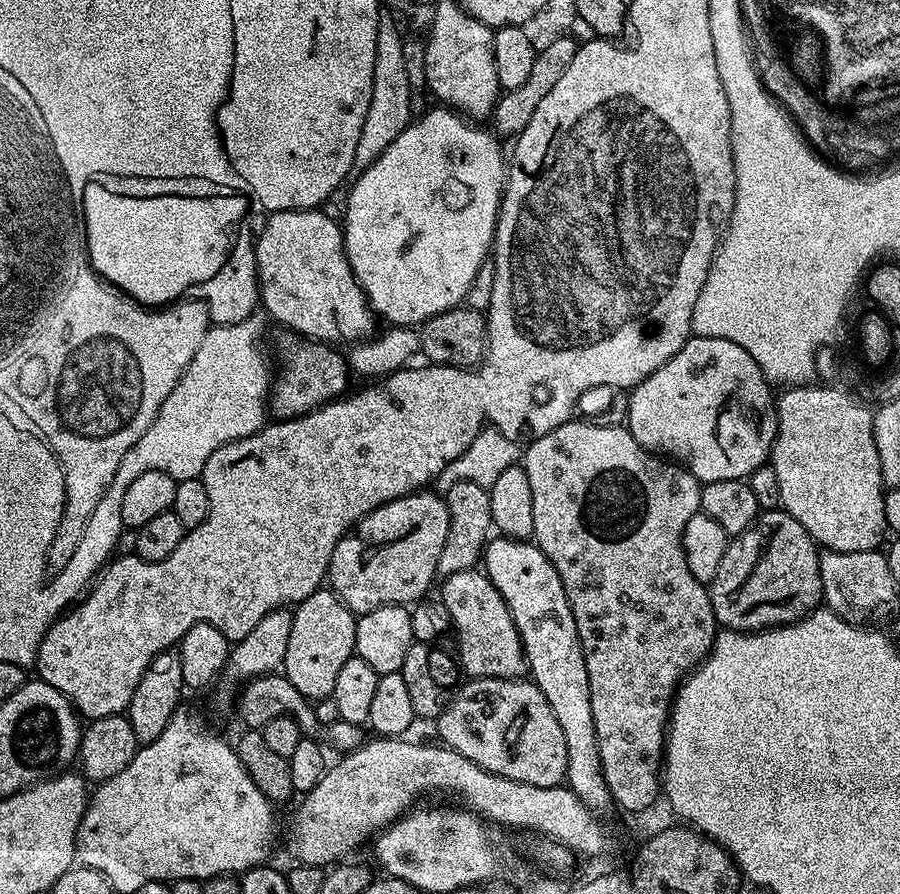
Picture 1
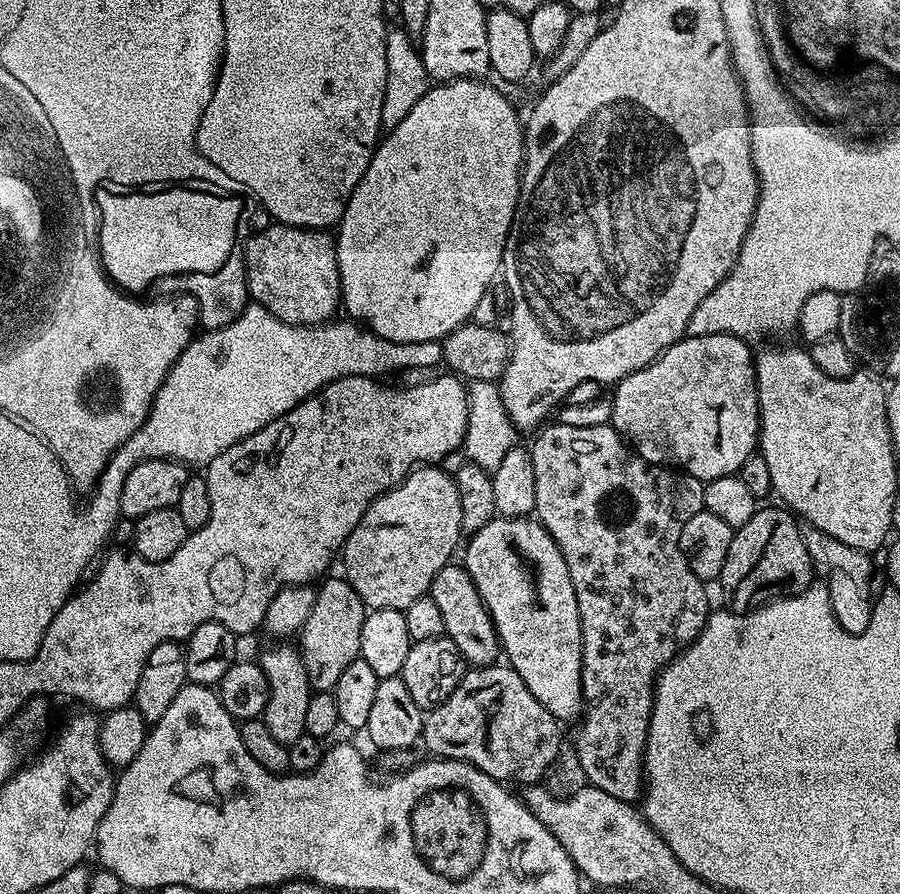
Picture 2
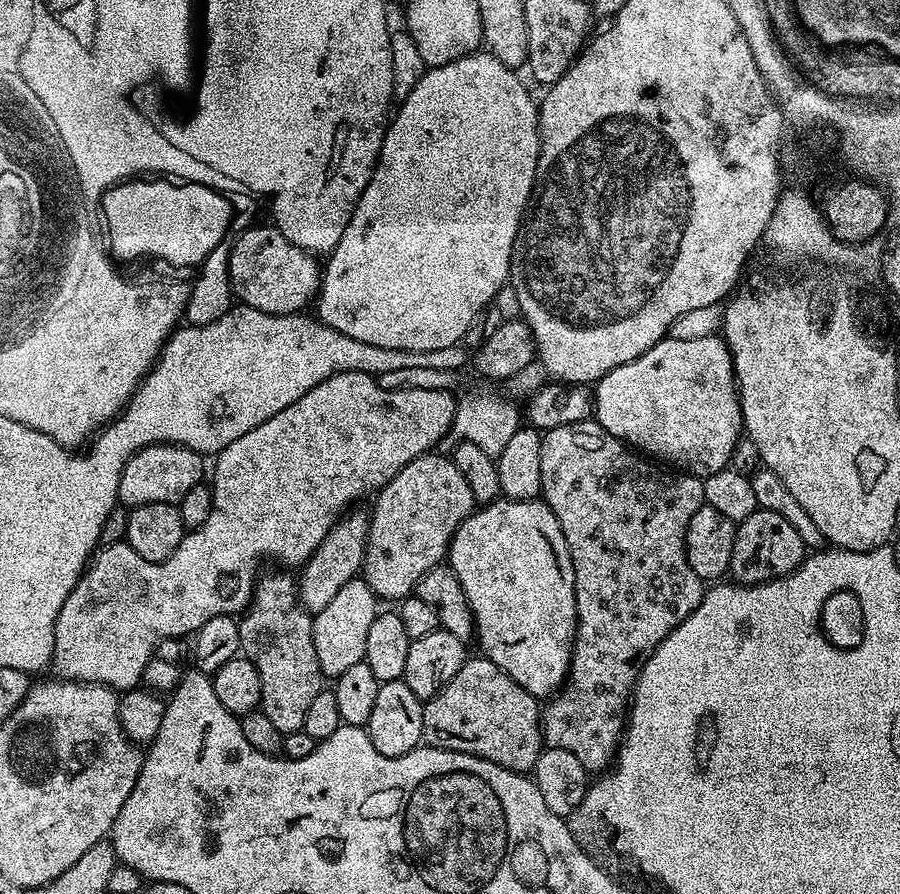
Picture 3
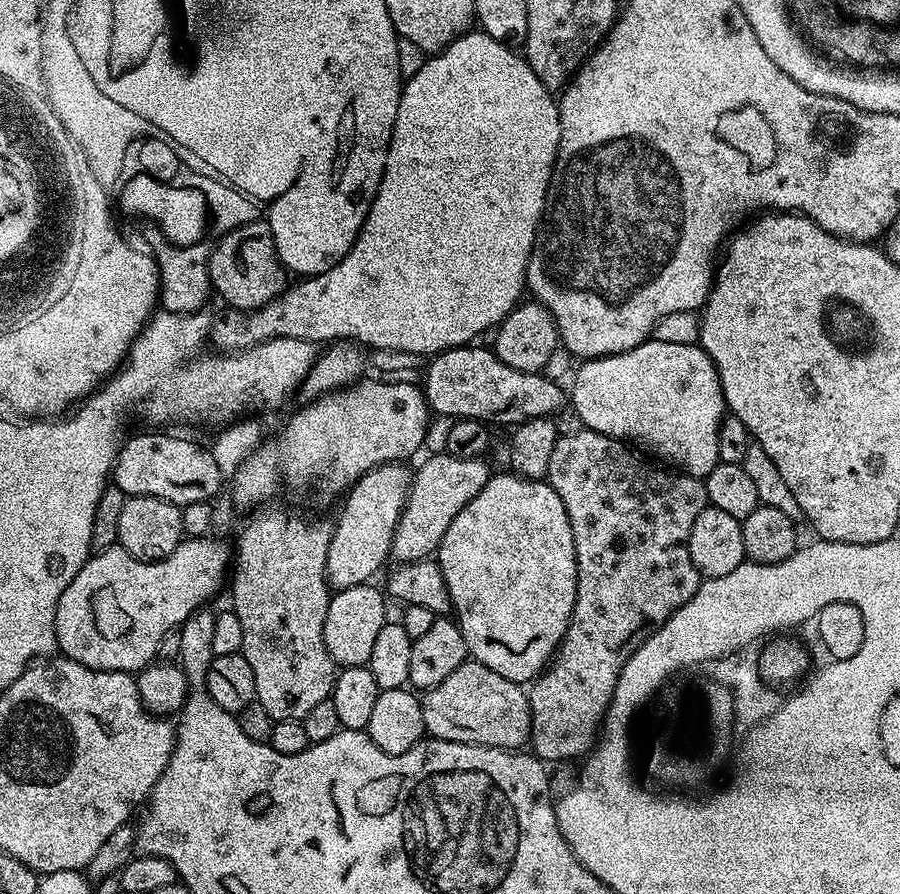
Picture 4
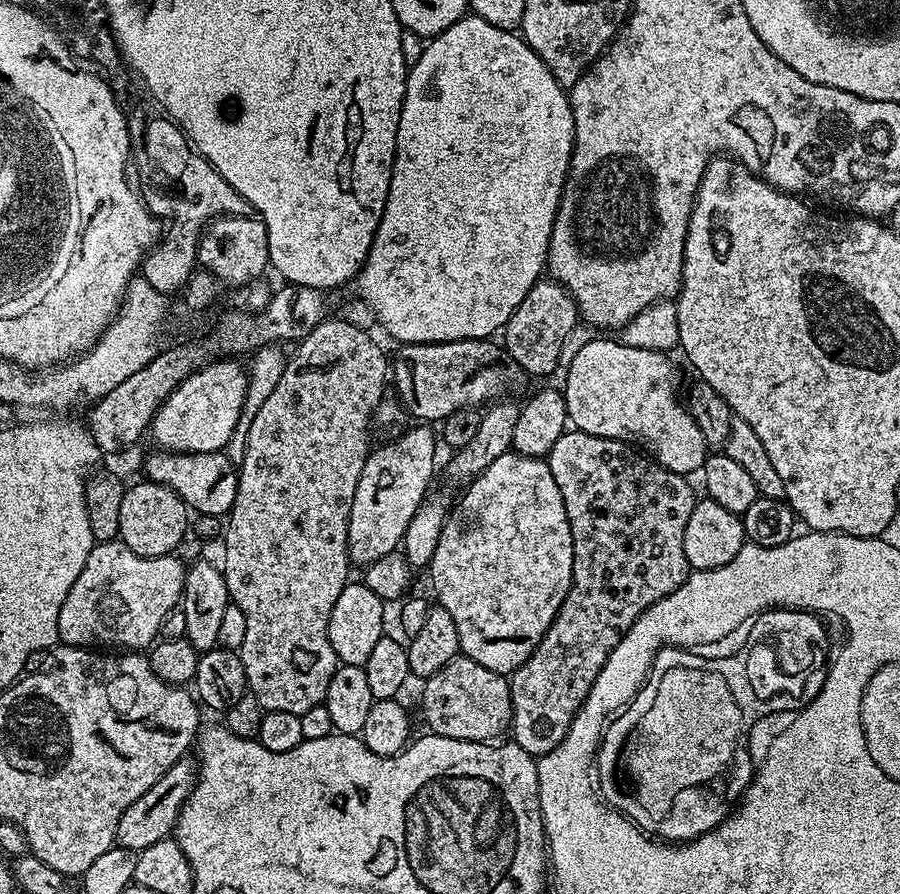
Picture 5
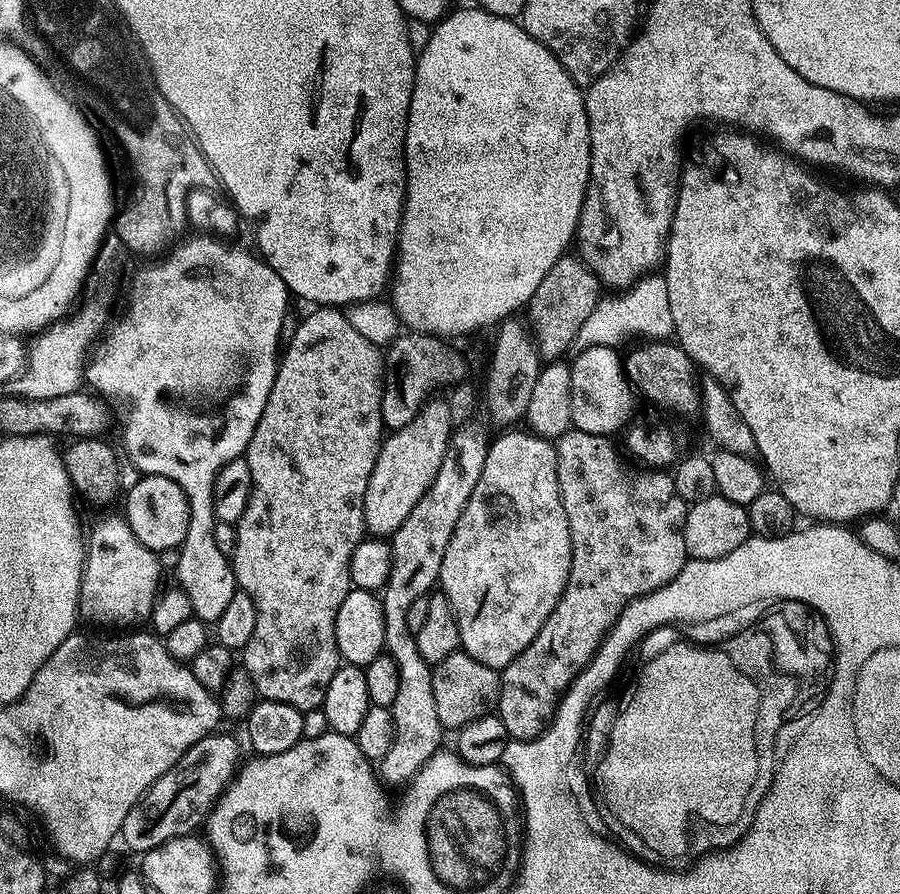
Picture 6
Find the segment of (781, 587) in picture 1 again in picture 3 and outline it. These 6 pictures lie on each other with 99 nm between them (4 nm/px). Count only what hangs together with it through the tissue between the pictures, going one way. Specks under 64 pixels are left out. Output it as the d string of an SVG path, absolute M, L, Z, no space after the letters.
M757 508L750 518L736 524L734 554L730 558L730 576L737 584L767 584L780 576L789 576L806 559L806 549L798 530L782 514Z

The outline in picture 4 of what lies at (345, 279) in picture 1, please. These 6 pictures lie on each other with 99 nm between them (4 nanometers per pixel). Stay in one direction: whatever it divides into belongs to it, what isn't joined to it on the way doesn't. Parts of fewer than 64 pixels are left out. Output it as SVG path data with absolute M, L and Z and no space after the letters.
M253 218L248 224L240 224L216 241L208 260L208 277L213 293L221 296L227 307L255 312L266 306L286 287L286 269L276 257L276 243L272 241L271 223Z

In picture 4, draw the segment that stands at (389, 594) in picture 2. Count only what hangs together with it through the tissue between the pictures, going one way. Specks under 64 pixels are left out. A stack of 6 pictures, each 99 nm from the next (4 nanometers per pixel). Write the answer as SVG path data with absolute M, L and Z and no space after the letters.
M443 454L429 455L427 459L428 461L420 469L415 469L412 482L408 486L404 512L400 515L400 521L394 530L390 556L393 561L402 564L409 564L412 560L427 560L439 549L446 529L450 526L450 522L454 522L458 510L462 510L462 506L466 506L466 502L470 502L470 498L474 498L478 490L482 490L482 486L486 486L490 475L487 459L484 458L463 460L457 456Z

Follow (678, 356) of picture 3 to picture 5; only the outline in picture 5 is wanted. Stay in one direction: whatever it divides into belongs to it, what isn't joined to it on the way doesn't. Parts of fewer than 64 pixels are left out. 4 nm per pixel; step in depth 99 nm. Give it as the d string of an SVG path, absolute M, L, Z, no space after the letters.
M588 340L573 354L572 365L562 383L571 427L598 438L623 440L629 446L639 446L656 463L679 476L691 477L692 472L699 473L710 455L710 449L685 401L676 397L679 392L681 395L682 384L680 388L680 372L671 360L673 357L666 352L638 350L616 340Z

